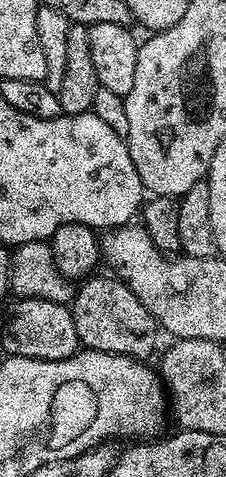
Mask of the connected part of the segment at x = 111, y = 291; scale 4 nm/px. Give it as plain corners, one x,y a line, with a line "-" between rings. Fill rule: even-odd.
91,275
77,285
74,299
69,305
72,322
76,322
76,334
82,348
91,348
97,352
132,356
142,362
154,352
158,344
160,329
154,315
132,294
130,287
113,275

